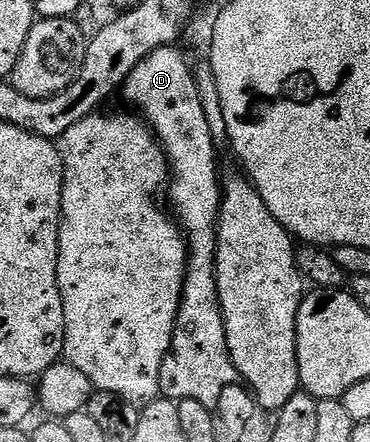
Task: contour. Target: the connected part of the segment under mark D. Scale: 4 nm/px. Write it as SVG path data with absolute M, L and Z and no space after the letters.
M167 45L150 52L124 80L122 93L136 102L135 109L148 123L168 160L170 181L166 194L172 205L170 214L188 244L188 270L180 292L172 343L166 360L162 360L160 394L176 402L198 400L198 404L214 408L220 403L222 388L233 385L238 378L226 344L216 287L216 220L220 217L222 178L216 175L218 144L210 136L210 124L206 124L206 112L202 112L196 75L178 49Z

